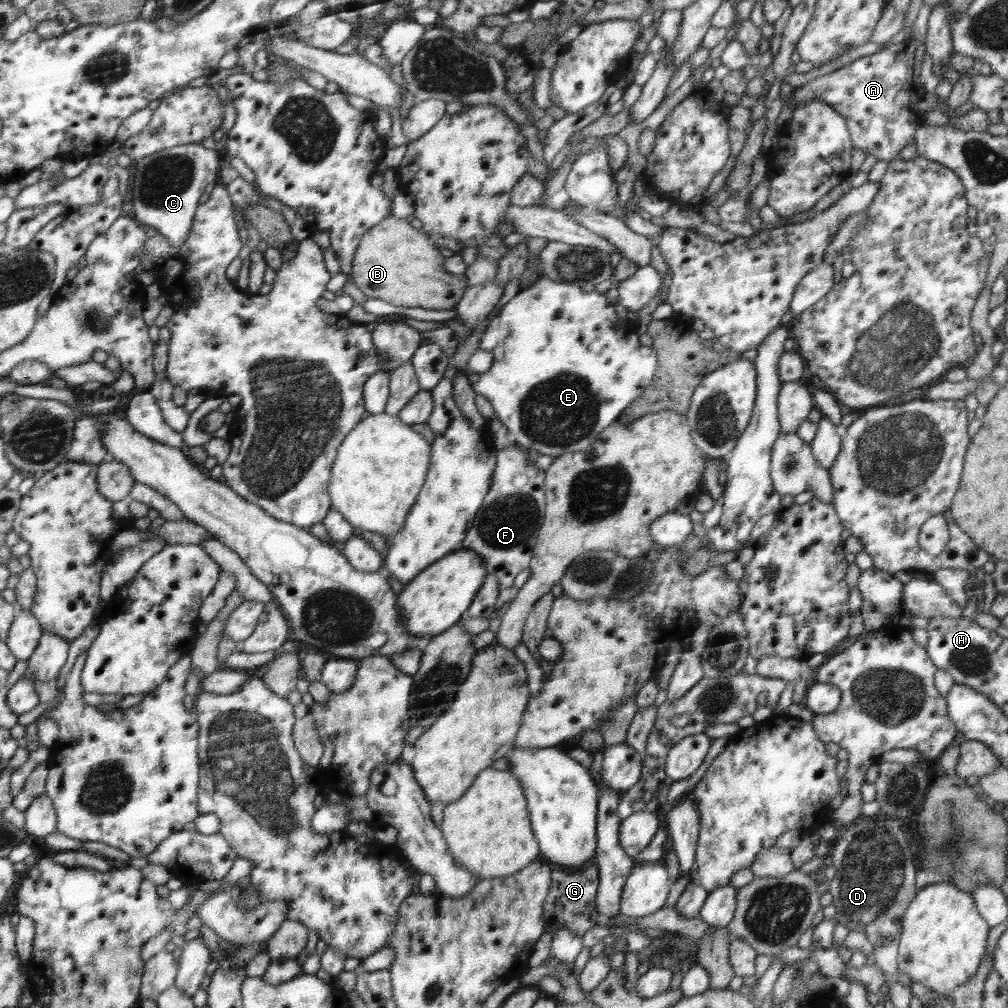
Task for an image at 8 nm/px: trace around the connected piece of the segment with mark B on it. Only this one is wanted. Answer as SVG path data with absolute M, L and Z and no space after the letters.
M392 214L384 217L359 242L349 280L367 297L380 298L394 306L454 310L469 283L462 275L457 277L442 270L442 256L428 237L420 234L418 228L414 230L406 219Z

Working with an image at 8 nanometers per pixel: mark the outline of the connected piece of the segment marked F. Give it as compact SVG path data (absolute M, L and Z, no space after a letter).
M512 445L500 450L498 452L498 465L493 473L489 492L476 513L472 528L468 530L459 547L460 549L476 551L484 559L488 574L492 574L498 582L500 594L503 591L513 592L516 575L531 566L534 545L536 545L537 535L544 519L544 510L546 510L546 470L539 470L531 462L528 451L521 450L518 446Z

